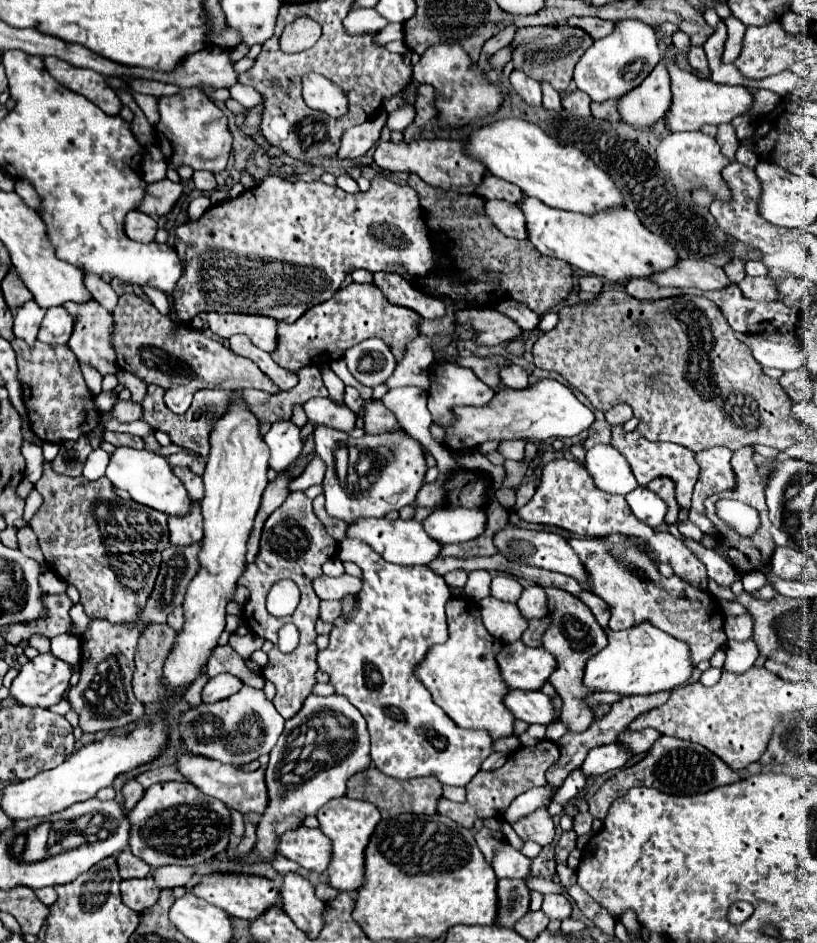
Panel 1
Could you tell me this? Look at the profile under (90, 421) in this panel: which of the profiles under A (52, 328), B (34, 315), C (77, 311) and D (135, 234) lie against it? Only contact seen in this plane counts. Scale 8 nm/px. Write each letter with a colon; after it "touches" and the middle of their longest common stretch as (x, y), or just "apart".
A: touches (51, 343)
B: touches (25, 341)
C: touches (74, 353)
D: apart

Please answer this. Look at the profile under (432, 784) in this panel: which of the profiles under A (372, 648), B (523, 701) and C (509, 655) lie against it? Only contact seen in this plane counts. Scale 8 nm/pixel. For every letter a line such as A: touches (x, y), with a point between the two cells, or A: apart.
A: touches (406, 779)
B: apart
C: apart

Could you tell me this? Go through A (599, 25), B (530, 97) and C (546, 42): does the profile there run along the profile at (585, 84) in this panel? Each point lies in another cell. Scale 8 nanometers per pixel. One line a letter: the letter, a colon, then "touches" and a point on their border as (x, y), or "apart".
A: touches (608, 34)
B: apart
C: touches (576, 63)

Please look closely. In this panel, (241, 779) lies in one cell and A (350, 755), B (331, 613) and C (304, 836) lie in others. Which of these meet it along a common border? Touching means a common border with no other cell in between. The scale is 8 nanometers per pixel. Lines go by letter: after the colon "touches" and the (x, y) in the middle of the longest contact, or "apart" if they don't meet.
A: touches (266, 793)
B: apart
C: apart

